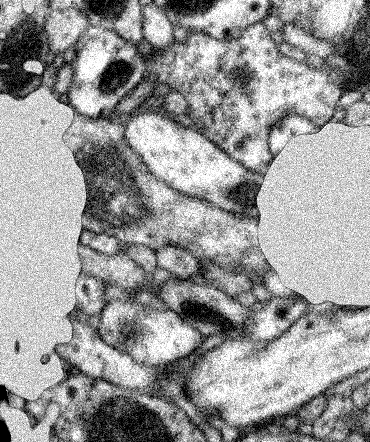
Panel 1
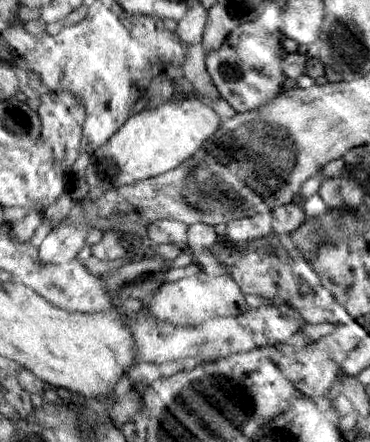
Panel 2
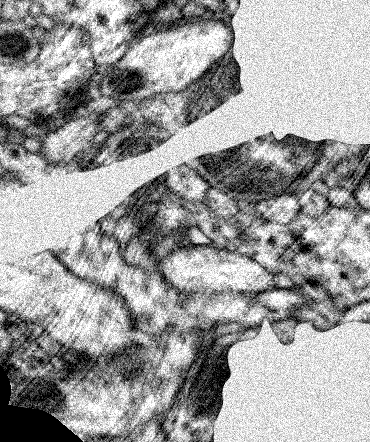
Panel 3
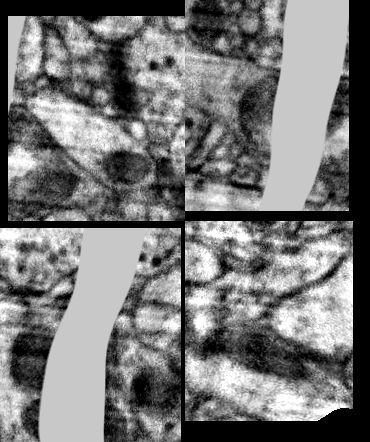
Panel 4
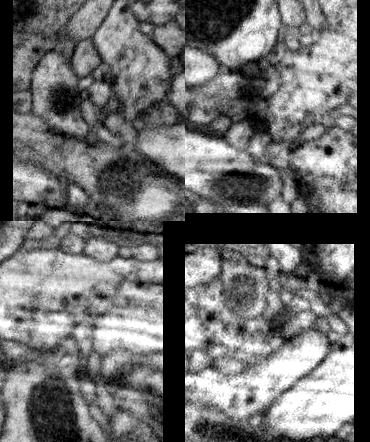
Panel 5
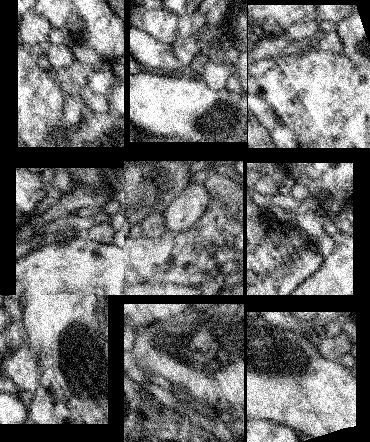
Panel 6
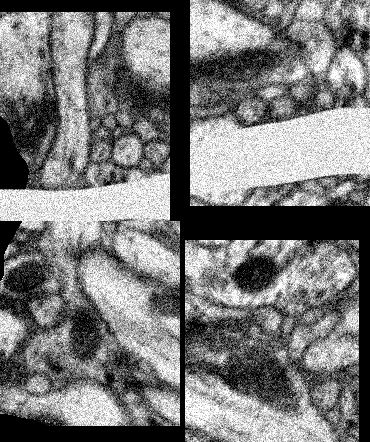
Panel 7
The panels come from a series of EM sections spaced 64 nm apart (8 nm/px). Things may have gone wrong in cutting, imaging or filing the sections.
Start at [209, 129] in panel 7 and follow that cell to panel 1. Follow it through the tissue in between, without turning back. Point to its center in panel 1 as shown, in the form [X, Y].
[182, 264]

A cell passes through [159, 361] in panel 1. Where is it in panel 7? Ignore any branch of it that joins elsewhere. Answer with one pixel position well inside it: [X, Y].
[140, 254]

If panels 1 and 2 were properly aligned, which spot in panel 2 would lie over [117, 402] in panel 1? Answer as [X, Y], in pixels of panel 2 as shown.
[223, 375]

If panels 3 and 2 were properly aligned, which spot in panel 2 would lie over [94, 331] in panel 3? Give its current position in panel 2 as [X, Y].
[77, 359]

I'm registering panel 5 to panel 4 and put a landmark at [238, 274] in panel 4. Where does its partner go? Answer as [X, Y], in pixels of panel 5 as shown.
[213, 374]

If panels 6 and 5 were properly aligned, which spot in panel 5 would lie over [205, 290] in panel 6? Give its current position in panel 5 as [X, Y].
[189, 364]

